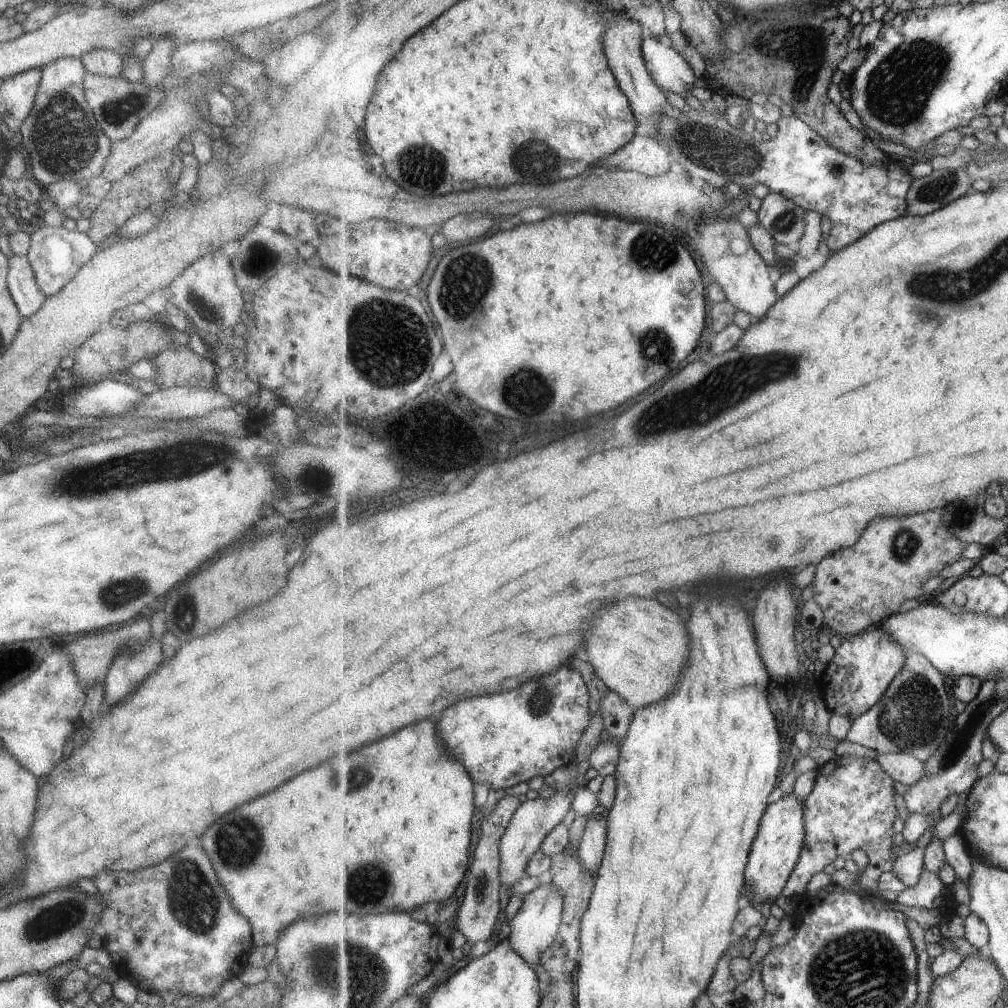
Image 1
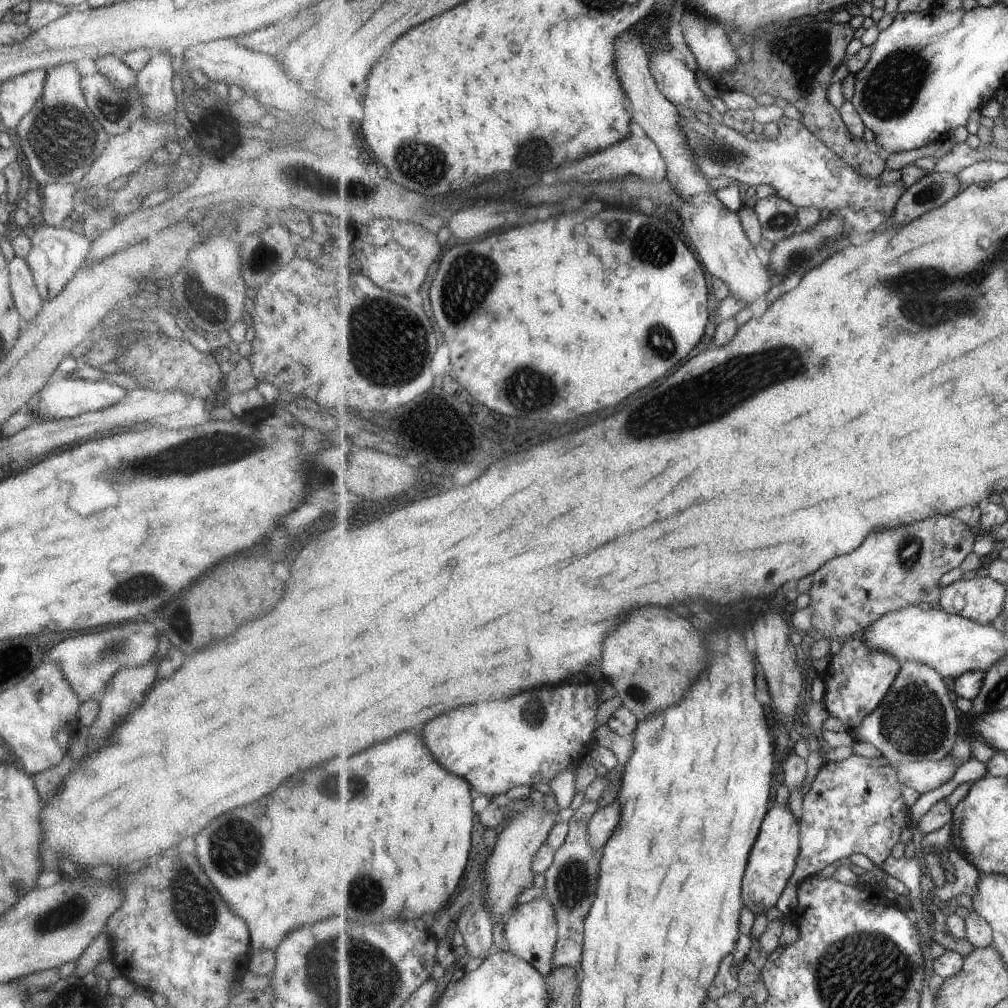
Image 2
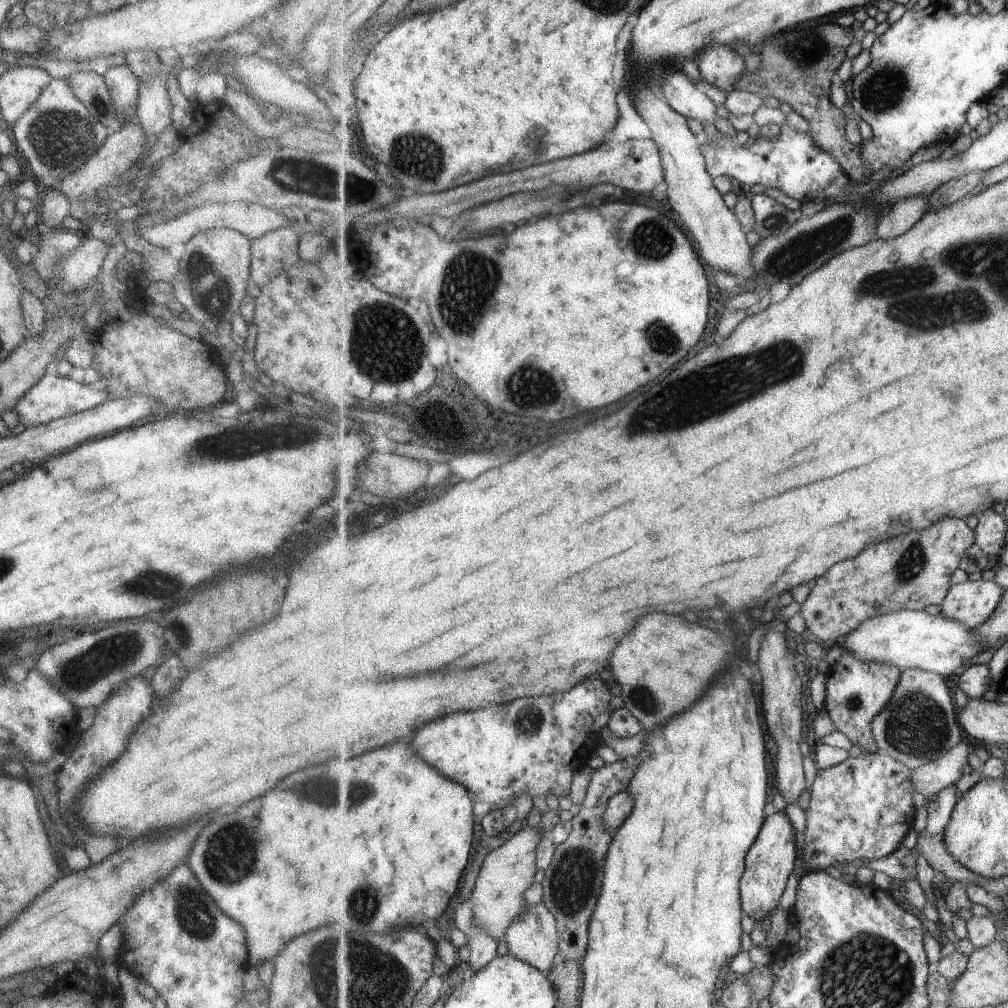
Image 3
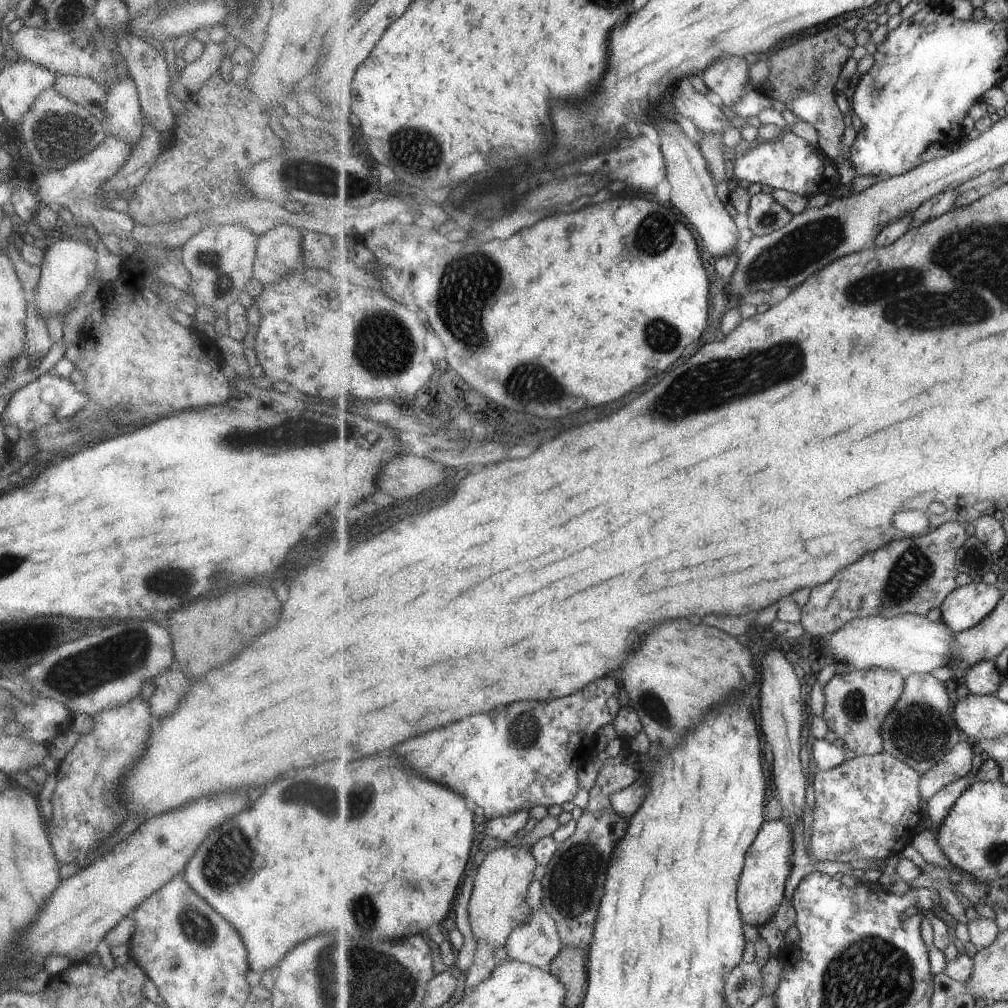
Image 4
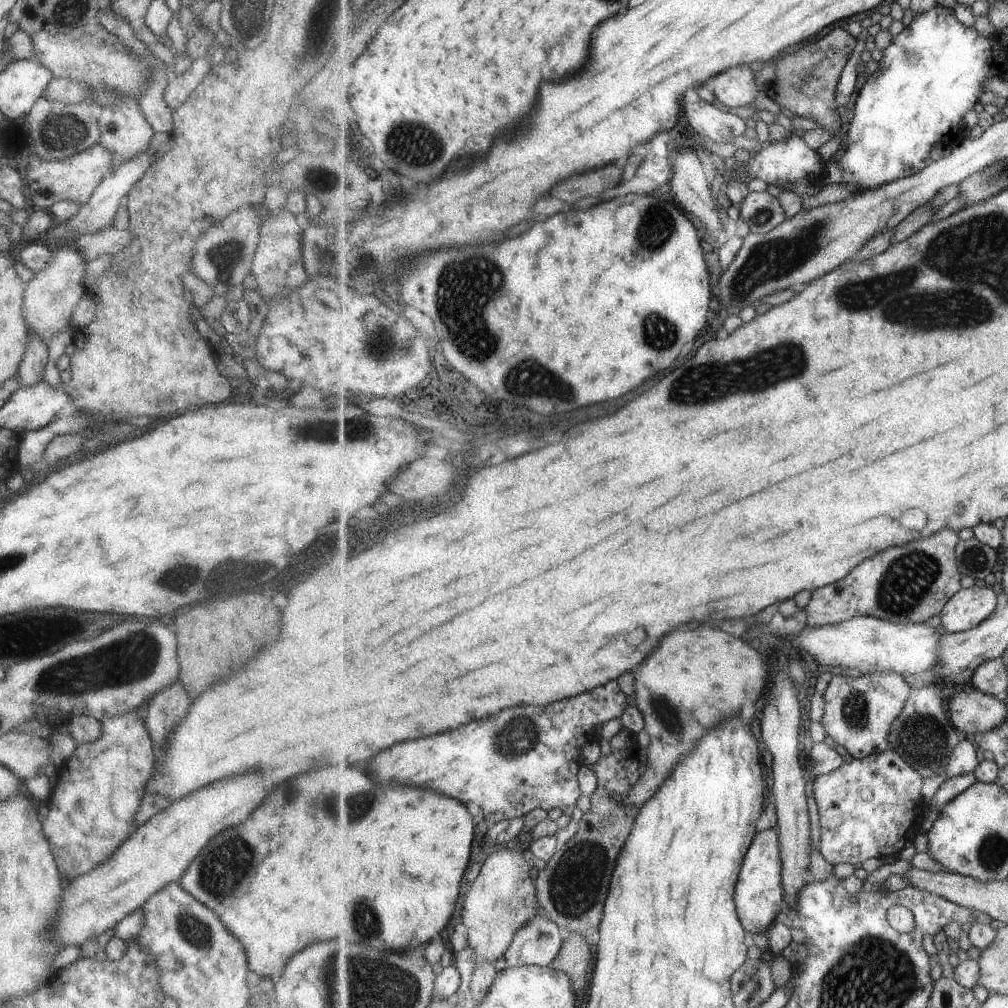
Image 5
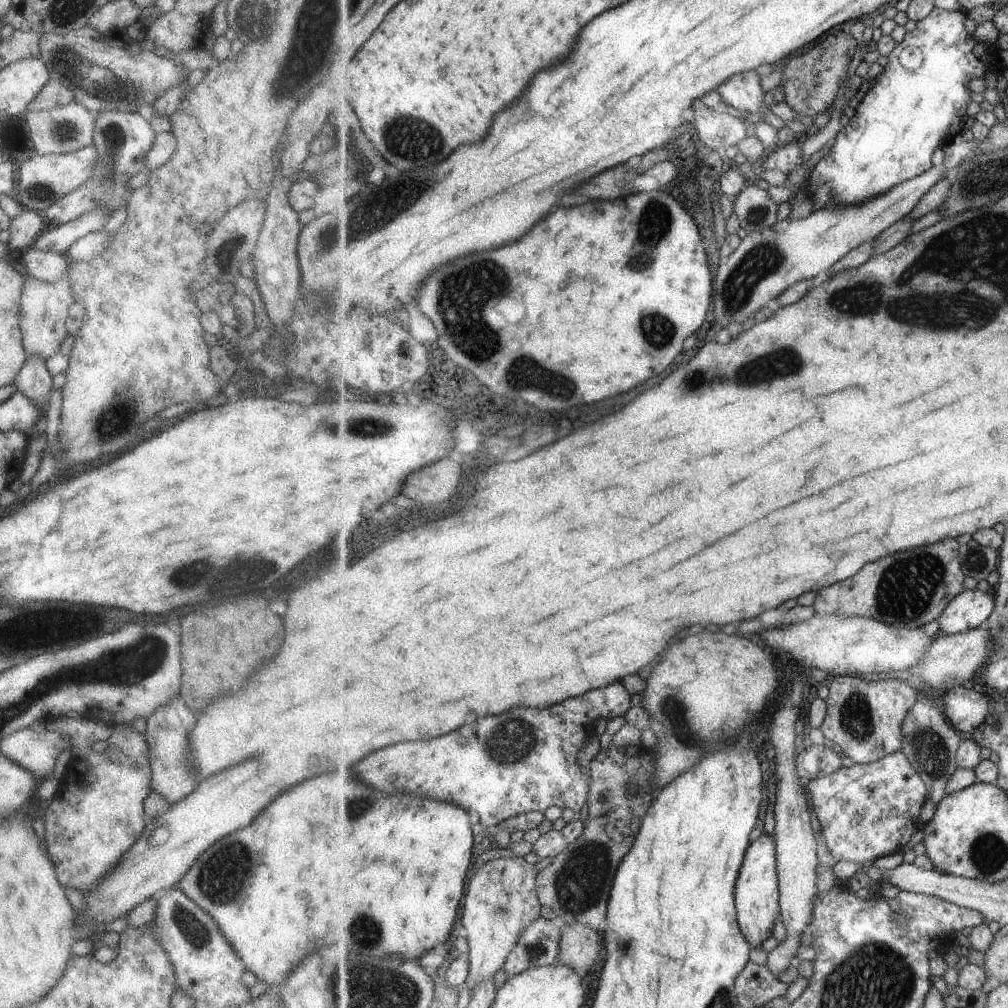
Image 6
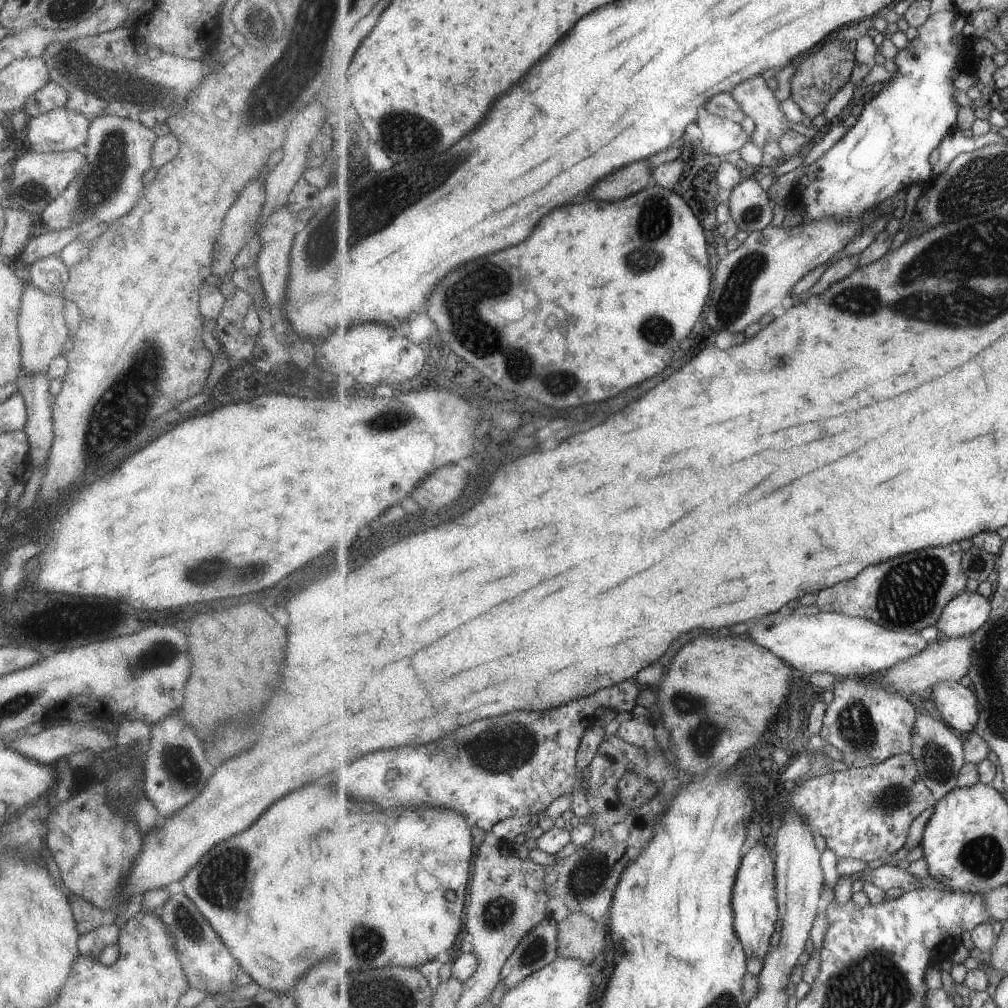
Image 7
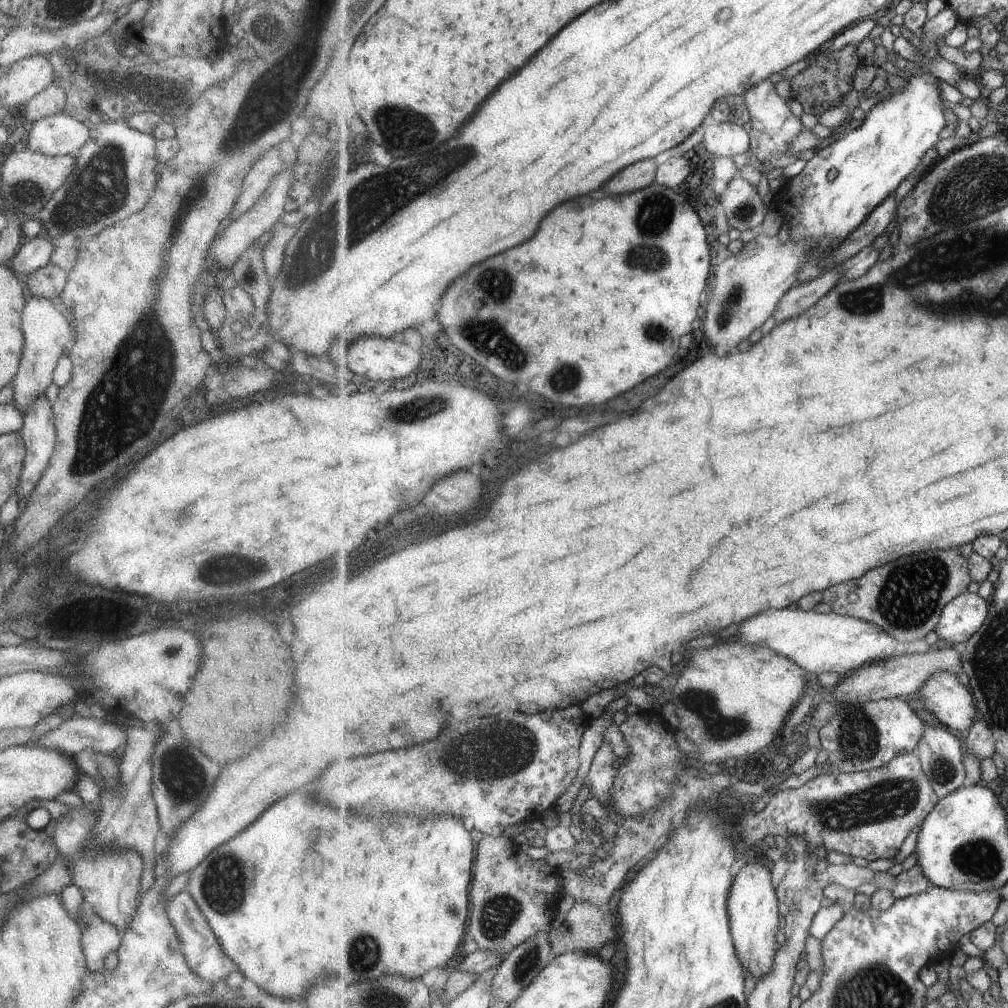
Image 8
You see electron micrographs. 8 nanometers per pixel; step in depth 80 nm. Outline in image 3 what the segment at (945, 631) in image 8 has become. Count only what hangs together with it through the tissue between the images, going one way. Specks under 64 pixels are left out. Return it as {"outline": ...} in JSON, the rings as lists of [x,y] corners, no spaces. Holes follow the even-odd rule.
{"outline":[[[967,580],[950,588],[941,604],[941,612],[948,619],[976,629],[995,613],[1005,591],[995,580]]]}

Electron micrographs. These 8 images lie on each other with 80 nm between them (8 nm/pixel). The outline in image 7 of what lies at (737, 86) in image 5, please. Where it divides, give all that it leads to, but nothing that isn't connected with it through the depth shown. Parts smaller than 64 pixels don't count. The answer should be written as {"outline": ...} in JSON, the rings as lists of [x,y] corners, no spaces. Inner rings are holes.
{"outline":[[[761,75],[742,82],[731,93],[753,120],[755,129],[750,136],[751,142],[761,150],[771,141],[779,143],[791,131],[793,122],[782,109],[777,93]]]}

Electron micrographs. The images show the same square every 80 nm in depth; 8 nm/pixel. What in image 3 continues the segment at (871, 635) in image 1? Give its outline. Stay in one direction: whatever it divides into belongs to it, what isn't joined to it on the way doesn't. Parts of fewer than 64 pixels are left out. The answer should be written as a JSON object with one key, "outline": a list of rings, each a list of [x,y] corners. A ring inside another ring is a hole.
{"outline":[[[847,651],[843,652],[837,663],[829,668],[824,712],[832,718],[836,730],[845,734],[852,744],[860,746],[865,753],[881,752],[873,734],[872,723],[894,698],[902,673],[899,667],[862,661]]]}

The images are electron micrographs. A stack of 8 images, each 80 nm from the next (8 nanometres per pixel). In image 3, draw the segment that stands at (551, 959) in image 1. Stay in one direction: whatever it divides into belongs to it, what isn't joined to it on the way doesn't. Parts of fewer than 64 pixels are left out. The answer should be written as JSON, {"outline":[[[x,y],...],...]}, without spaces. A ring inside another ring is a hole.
{"outline":[[[629,758],[629,764],[627,764],[625,759],[614,763],[605,762],[600,769],[594,772],[586,788],[586,796],[583,804],[580,806],[579,814],[571,819],[574,826],[573,832],[564,843],[561,843],[556,848],[553,862],[545,870],[545,877],[541,882],[543,886],[542,901],[554,912],[560,932],[561,950],[559,950],[559,954],[556,956],[555,963],[560,963],[567,959],[582,960],[587,954],[590,946],[590,922],[598,906],[599,897],[602,895],[606,858],[613,846],[615,833],[618,831],[618,829],[610,831],[606,827],[604,815],[610,800],[617,793],[628,790],[639,766],[637,758]]]}

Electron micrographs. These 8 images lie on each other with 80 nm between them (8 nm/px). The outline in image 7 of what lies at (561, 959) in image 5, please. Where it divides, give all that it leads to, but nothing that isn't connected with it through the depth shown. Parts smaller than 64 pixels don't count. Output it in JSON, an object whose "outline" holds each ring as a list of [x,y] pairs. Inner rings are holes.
{"outline":[[[570,912],[559,922],[558,954],[591,964],[607,948],[609,932],[585,912]]]}

